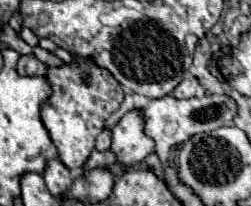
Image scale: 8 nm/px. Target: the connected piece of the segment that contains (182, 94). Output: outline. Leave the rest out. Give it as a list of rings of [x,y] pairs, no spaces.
[[[186,76],[176,88],[174,88],[174,96],[176,98],[192,98],[192,96],[196,96],[196,92],[198,92],[198,80],[196,78],[192,78],[192,76]]]

